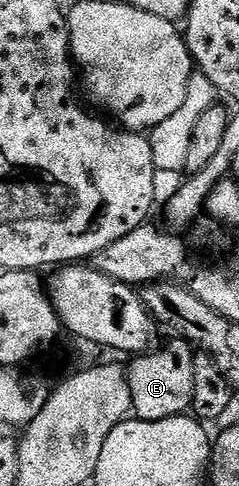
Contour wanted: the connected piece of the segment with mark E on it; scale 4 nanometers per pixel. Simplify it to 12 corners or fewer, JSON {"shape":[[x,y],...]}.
{"shape":[[175,341],[127,368],[135,418],[185,414],[193,348]]}

